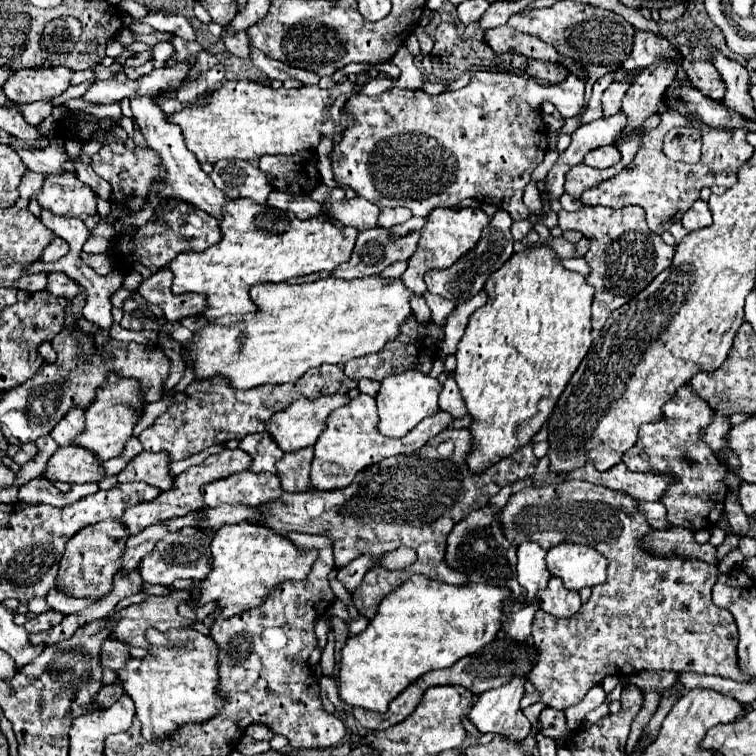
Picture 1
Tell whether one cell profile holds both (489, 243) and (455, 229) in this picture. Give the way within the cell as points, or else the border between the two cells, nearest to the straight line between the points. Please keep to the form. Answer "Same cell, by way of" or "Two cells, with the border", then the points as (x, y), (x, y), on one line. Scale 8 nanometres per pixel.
Two cells, with the border (458, 260), (463, 255), (466, 255), (466, 252), (474, 249), (474, 246), (480, 239), (482, 230), (486, 227), (486, 224), (490, 223), (491, 219)

